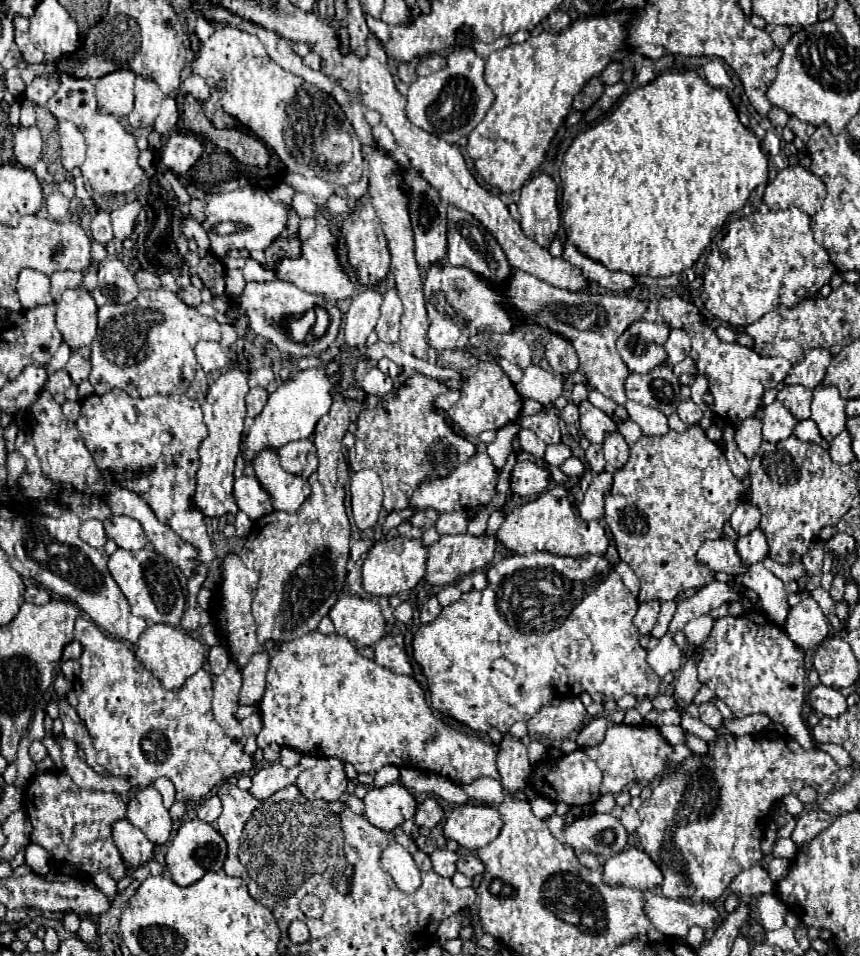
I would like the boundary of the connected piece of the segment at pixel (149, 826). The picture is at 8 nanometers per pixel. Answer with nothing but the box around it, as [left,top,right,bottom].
[126,787,170,845]

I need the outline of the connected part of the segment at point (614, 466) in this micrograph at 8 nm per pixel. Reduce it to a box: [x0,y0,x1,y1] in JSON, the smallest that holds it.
[602,433,628,473]

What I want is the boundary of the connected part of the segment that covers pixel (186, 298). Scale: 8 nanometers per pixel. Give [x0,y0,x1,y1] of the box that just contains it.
[178,287,200,307]

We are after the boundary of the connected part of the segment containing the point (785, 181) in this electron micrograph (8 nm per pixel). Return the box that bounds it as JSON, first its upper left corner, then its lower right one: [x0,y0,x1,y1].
[764,165,826,217]

